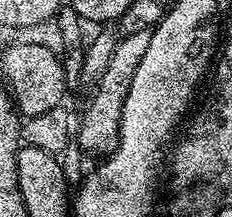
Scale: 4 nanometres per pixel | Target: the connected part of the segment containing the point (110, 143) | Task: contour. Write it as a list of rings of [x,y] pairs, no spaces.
[[[152,31],[136,32],[130,36],[122,35],[121,41],[113,44],[114,53],[103,72],[101,80],[98,80],[92,89],[93,101],[89,104],[85,116],[80,117],[79,127],[75,137],[76,143],[81,144],[85,152],[98,152],[98,157],[104,158],[117,148],[117,139],[121,133],[121,115],[123,114],[123,102],[127,98],[127,90],[131,90],[131,78],[135,78],[135,70],[139,70],[139,61],[143,59],[143,53],[147,51],[147,42],[151,42]]]

